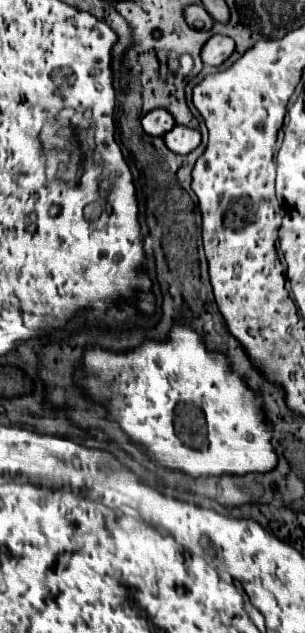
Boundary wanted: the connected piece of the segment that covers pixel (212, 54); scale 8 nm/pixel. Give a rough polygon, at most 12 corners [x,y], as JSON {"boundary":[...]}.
{"boundary":[[211,36],[201,48],[203,64],[219,66],[235,50],[229,36]]}

